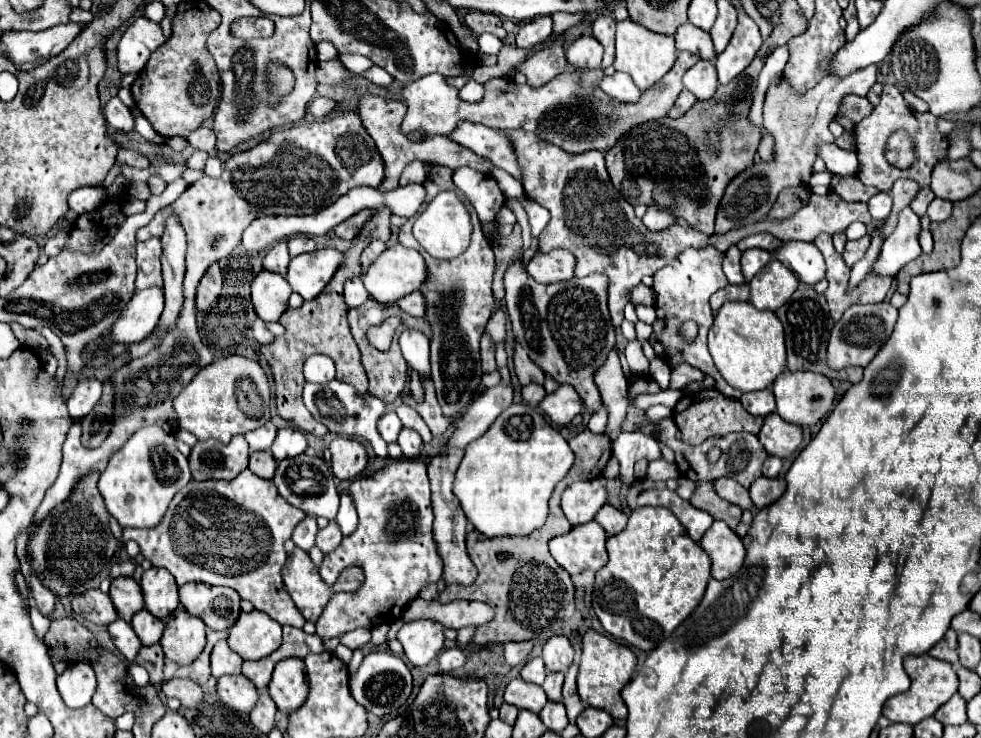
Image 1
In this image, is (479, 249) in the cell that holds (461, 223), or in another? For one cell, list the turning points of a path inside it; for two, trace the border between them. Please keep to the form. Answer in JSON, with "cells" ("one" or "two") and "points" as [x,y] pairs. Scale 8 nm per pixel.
{"cells":"two","points":[[463,254],[469,248],[472,237],[471,214],[469,213],[469,210],[466,208],[465,205]]}

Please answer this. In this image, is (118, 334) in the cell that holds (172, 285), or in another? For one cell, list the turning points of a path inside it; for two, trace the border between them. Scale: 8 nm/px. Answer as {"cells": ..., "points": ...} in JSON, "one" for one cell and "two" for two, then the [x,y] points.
{"cells":"two","points":[[131,345],[139,344],[139,341],[146,340],[147,337],[150,337],[155,332],[159,319],[163,314],[164,290]]}

